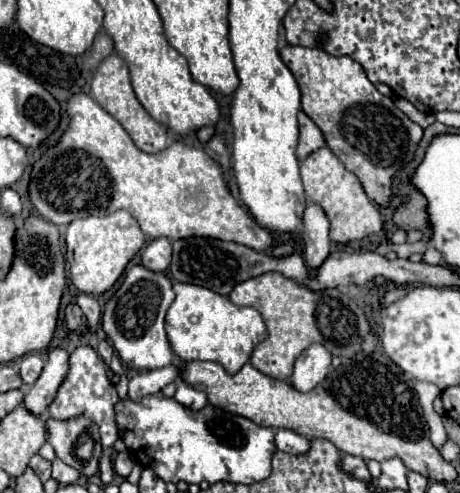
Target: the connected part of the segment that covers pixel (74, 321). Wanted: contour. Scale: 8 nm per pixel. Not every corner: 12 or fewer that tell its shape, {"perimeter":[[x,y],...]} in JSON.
{"perimeter":[[76,303],[66,305],[66,327],[88,331],[86,315]]}

